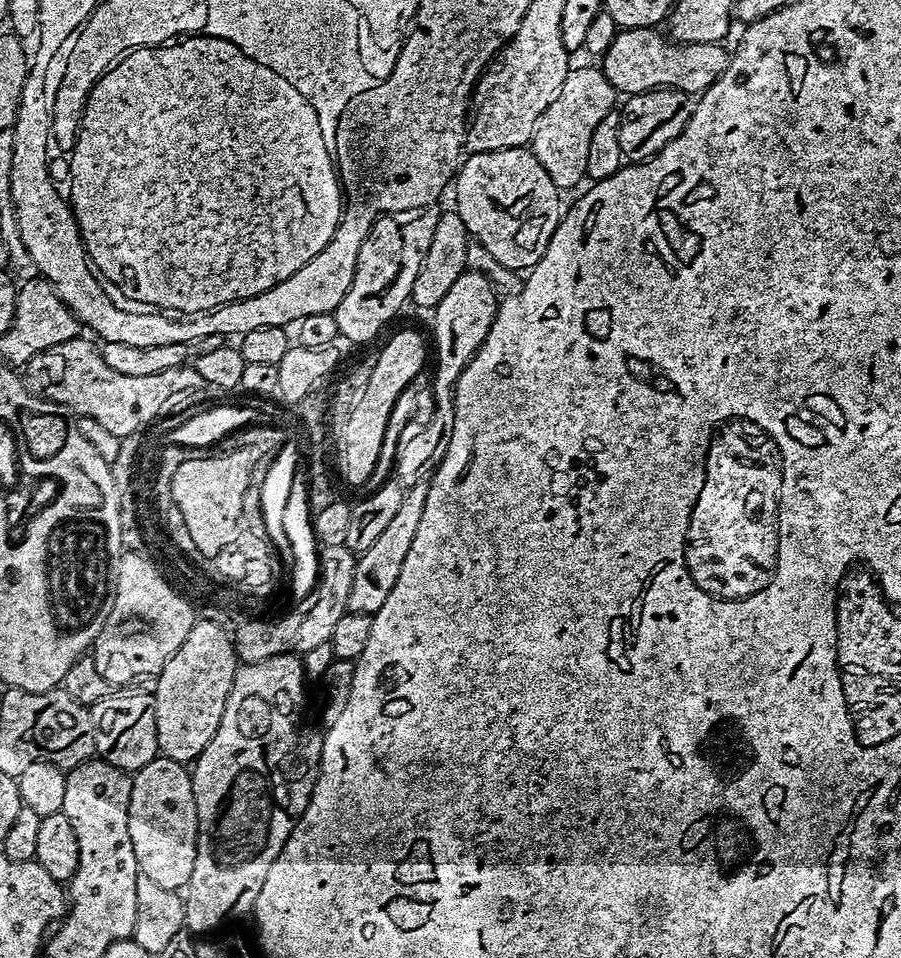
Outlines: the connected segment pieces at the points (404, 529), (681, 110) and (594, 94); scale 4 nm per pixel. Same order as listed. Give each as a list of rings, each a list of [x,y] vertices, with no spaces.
[[[427,483],[414,485],[405,491],[402,506],[394,513],[394,518],[382,530],[381,536],[374,541],[370,550],[356,556],[354,580],[350,582],[348,612],[360,612],[363,616],[372,616],[386,602],[390,590],[394,590],[394,582],[398,582],[398,574],[402,574],[402,562],[406,562],[406,554],[410,554],[410,542],[414,542],[414,533],[418,531],[418,522],[422,520],[422,506],[426,504]]]
[[[651,88],[648,92],[628,96],[625,101],[624,108],[622,104],[619,109],[620,125],[617,128],[617,138],[618,146],[622,146],[622,154],[628,162],[643,162],[657,156],[665,146],[674,142],[674,138],[678,138],[678,134],[682,134],[692,113],[689,93],[680,92],[677,88]]]
[[[573,67],[562,82],[558,94],[550,102],[550,106],[546,106],[538,122],[534,122],[530,151],[536,155],[538,162],[542,162],[546,174],[550,174],[557,188],[567,190],[574,187],[580,179],[582,181],[585,179],[590,138],[594,135],[598,122],[617,107],[616,99],[618,99],[616,88],[610,86],[610,82],[599,67]]]

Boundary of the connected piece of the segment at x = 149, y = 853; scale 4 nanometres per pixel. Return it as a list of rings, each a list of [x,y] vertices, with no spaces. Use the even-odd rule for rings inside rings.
[[[160,754],[132,776],[128,825],[139,875],[150,878],[150,881],[156,882],[158,886],[173,890],[183,889],[190,878],[190,870],[194,870],[196,807],[192,793],[192,778],[189,769],[181,761],[169,760],[167,756]]]

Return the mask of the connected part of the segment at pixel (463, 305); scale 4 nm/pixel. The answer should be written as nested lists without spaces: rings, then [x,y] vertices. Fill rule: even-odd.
[[[466,270],[458,278],[458,282],[454,282],[454,286],[446,290],[446,298],[442,298],[442,302],[436,304],[434,309],[436,321],[432,324],[432,336],[436,339],[436,376],[434,372],[430,380],[430,393],[432,392],[432,400],[436,403],[437,410],[444,412],[444,416],[436,412],[425,422],[421,432],[406,430],[401,434],[396,443],[400,448],[400,464],[428,464],[428,460],[432,460],[436,452],[448,449],[450,431],[444,429],[449,427],[450,420],[445,414],[451,413],[452,410],[455,382],[460,377],[464,365],[471,360],[473,354],[480,348],[481,340],[488,333],[488,326],[496,316],[497,303],[496,290],[487,278],[480,271]],[[435,428],[444,429],[437,436],[432,436]]]

